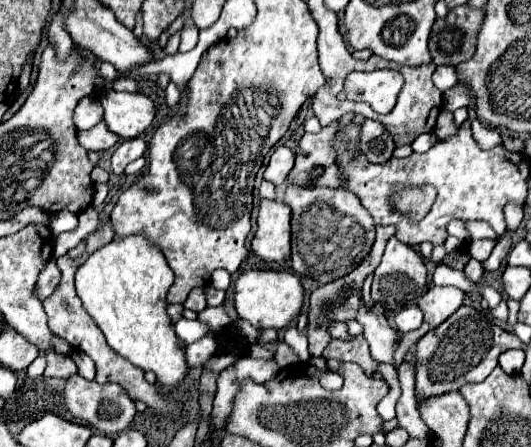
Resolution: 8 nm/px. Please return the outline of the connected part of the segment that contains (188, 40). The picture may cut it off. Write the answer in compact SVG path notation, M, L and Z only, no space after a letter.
M185 25L181 31L181 45L179 51L191 51L197 45L197 27L195 25Z

